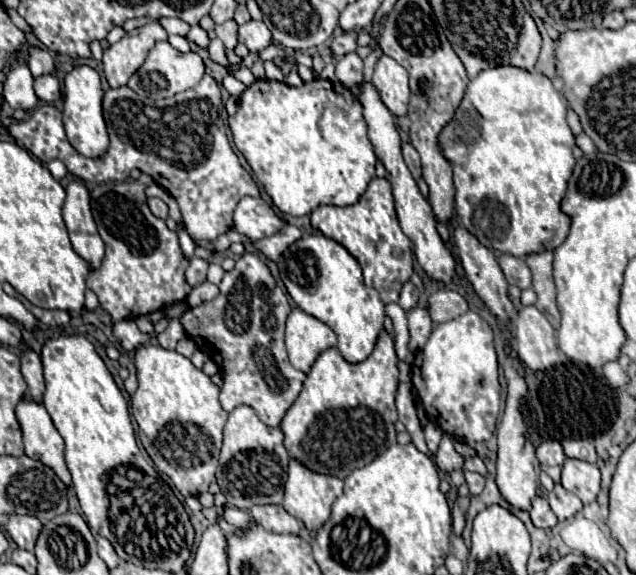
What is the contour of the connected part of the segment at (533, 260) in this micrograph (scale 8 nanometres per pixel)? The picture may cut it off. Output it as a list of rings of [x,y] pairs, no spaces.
[[[541,251],[541,253],[529,253],[525,257],[525,263],[529,265],[533,273],[533,291],[537,293],[535,307],[551,321],[555,329],[559,329],[559,309],[555,301],[555,283],[553,283],[553,251]]]

